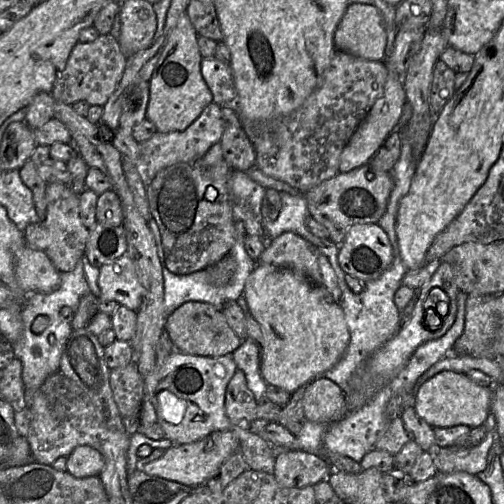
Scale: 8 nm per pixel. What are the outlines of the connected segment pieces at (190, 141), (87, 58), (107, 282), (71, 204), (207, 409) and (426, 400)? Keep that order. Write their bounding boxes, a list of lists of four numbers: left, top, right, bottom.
[[135,102,224,186],[51,33,127,106],[98,253,145,311],[23,183,90,272],[144,351,237,444],[415,371,492,428]]

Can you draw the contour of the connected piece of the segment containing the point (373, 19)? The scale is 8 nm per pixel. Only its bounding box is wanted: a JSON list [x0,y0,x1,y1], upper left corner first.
[334,3,386,61]

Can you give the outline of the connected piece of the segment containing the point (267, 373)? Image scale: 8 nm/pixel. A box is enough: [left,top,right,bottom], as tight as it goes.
[243,262,350,394]

